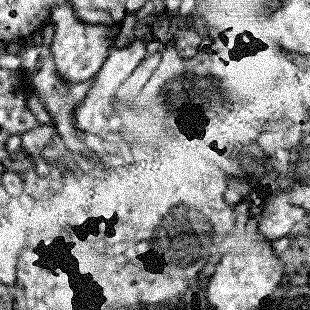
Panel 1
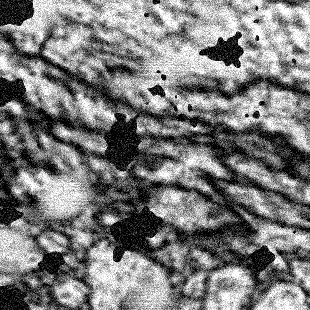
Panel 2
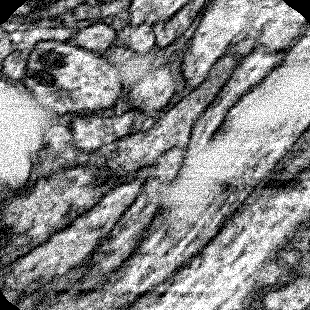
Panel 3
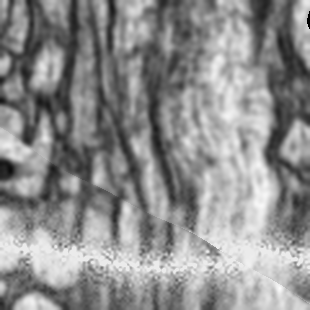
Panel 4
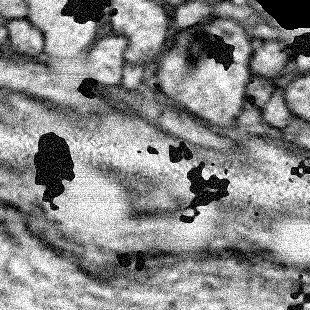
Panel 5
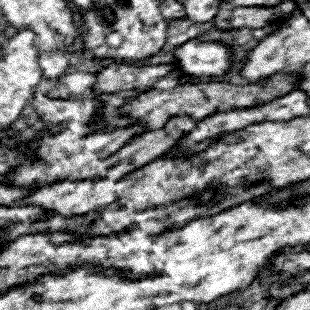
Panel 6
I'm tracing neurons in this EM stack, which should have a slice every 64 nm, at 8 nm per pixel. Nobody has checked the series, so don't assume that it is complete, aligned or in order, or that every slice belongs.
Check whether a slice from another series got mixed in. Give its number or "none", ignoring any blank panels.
1

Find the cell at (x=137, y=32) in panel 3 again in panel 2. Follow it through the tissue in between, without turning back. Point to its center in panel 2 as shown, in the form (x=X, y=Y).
(x=52, y=241)

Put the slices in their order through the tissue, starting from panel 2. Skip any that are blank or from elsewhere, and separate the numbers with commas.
2, 5, 4, 6, 3

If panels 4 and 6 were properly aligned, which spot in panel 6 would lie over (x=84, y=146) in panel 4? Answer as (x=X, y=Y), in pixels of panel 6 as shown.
(x=150, y=111)

